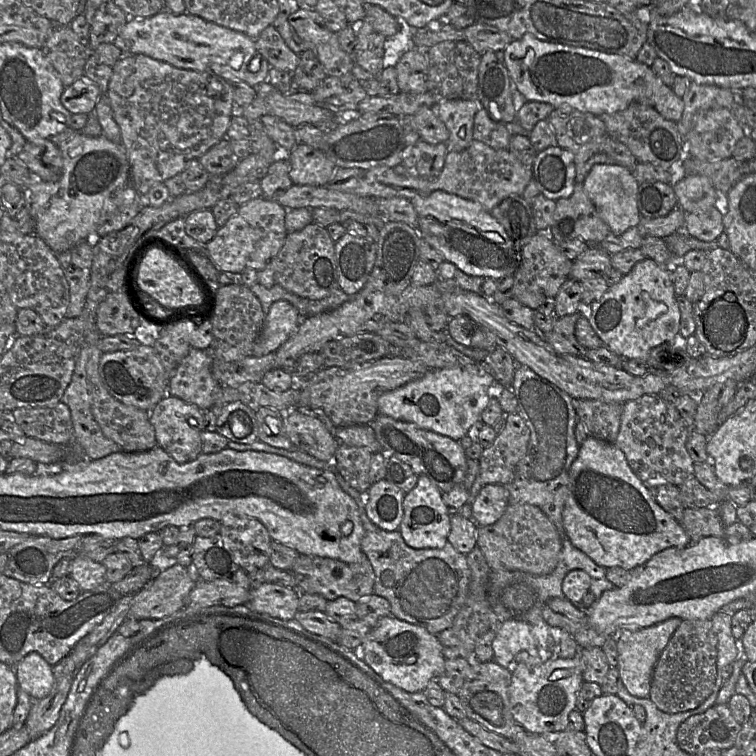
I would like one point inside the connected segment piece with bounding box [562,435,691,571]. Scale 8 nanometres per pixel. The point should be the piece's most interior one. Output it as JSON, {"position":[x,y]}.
{"position":[610,515]}

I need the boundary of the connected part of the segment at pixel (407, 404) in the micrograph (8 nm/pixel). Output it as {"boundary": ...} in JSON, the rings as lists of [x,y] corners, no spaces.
{"boundary":[[[457,366],[444,369],[432,369],[424,376],[412,380],[394,390],[382,394],[378,399],[378,414],[398,421],[415,424],[421,429],[460,441],[472,427],[480,423],[482,411],[491,397],[489,388],[495,383],[493,375],[484,367]]]}

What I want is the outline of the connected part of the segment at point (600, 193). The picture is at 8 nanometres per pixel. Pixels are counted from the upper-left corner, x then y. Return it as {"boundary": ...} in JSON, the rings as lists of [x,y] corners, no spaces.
{"boundary":[[[598,163],[585,177],[582,183],[583,188],[596,206],[601,218],[608,224],[611,234],[621,234],[640,224],[642,217],[637,203],[639,184],[633,172],[620,164]]]}

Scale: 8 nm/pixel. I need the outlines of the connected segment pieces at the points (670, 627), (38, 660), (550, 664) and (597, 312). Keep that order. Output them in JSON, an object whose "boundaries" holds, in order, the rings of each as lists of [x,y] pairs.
{"boundaries":[[[[670,618],[648,628],[622,630],[613,636],[618,653],[616,668],[620,681],[629,694],[638,698],[648,698],[653,669],[661,652],[681,622],[680,618]]],[[[37,652],[27,654],[14,667],[18,686],[33,699],[46,697],[54,684],[53,666]]],[[[583,657],[551,658],[528,668],[524,663],[513,665],[508,698],[513,719],[530,734],[552,735],[569,729],[569,714],[575,710],[578,691],[584,683]]],[[[651,258],[643,259],[619,282],[609,286],[598,301],[581,308],[581,315],[586,316],[607,349],[627,360],[645,360],[653,348],[669,342],[679,334],[680,310],[672,282],[673,266],[659,264]]]]}

